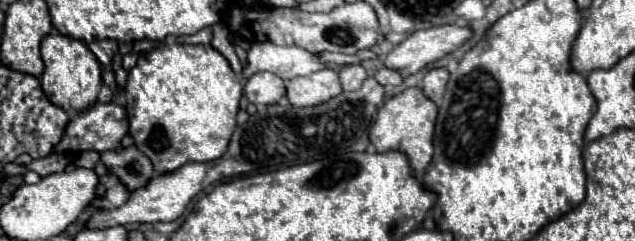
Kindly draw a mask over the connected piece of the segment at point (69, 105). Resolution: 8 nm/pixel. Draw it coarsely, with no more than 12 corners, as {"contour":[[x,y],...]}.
{"contour":[[41,41],[41,87],[53,105],[87,111],[103,85],[83,41]]}

